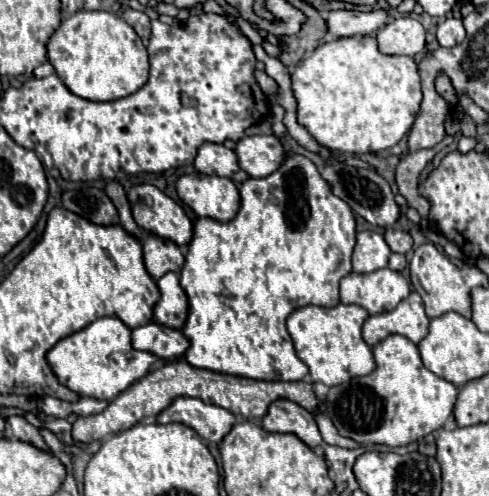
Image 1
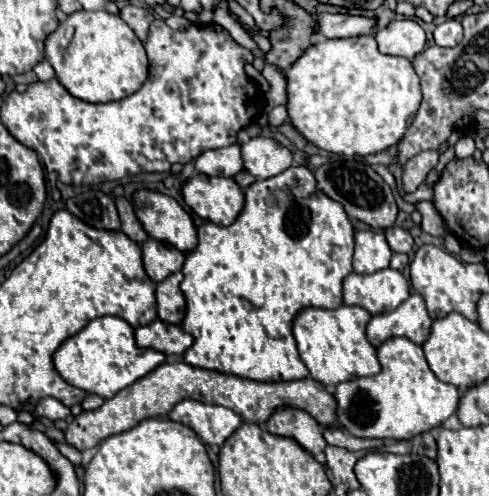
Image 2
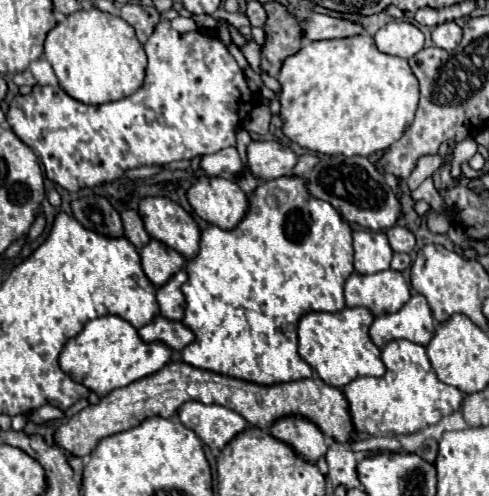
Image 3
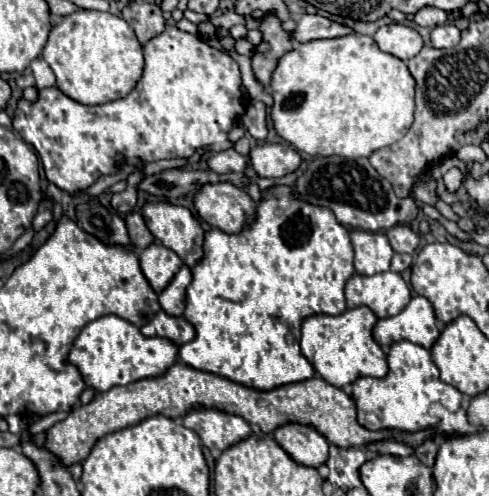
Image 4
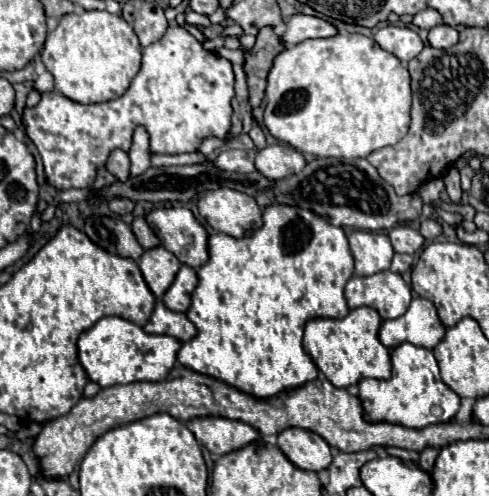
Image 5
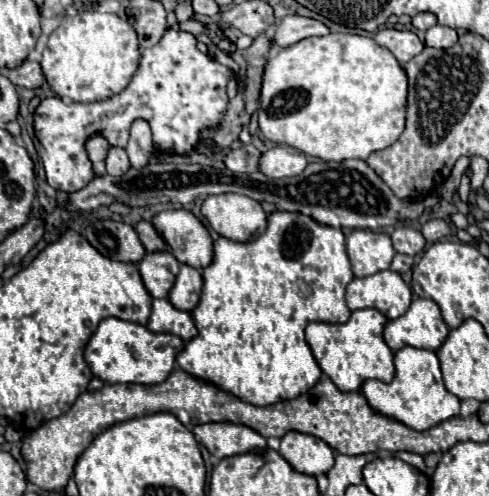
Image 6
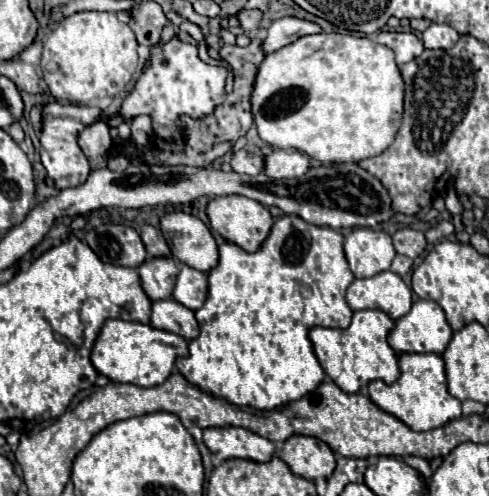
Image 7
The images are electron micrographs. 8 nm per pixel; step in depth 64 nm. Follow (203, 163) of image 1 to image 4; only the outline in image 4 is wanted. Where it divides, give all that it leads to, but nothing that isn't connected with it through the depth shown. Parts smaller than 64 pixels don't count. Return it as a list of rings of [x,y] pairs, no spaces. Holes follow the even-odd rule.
[[[234,148],[222,150],[218,154],[214,154],[208,160],[208,166],[218,172],[218,174],[228,174],[228,172],[246,172],[246,168],[250,166],[250,156],[248,154],[240,154]]]

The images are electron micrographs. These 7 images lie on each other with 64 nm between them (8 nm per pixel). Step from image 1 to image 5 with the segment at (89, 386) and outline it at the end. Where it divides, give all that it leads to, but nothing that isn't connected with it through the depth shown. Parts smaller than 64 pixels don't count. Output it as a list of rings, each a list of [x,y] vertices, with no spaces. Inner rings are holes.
[[[118,316],[100,318],[78,340],[78,358],[90,380],[102,388],[130,382],[162,382],[176,362],[180,342],[164,334],[148,334],[142,326]]]

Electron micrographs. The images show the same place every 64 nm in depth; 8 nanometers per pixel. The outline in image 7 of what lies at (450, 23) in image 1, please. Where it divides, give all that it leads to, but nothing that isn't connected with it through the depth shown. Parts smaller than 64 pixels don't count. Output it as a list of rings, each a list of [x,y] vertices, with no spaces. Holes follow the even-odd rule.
[[[430,24],[424,32],[422,32],[422,42],[424,42],[424,48],[428,50],[448,50],[452,48],[456,42],[458,42],[458,32],[448,26],[448,24]]]

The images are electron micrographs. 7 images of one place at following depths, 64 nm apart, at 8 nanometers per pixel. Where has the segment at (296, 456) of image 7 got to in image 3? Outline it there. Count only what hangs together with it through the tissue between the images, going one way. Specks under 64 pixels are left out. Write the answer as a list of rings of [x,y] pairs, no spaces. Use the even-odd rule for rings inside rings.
[[[282,418],[276,420],[270,428],[270,434],[278,438],[280,442],[288,444],[298,456],[304,460],[316,464],[318,458],[322,458],[328,450],[324,434],[318,430],[318,426],[306,418]]]

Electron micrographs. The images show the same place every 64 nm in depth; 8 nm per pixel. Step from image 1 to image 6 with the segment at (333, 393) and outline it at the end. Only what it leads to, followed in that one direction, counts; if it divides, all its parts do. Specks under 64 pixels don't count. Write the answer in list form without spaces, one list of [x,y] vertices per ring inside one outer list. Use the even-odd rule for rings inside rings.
[[[408,346],[394,354],[394,364],[396,364],[396,376],[390,384],[380,382],[380,380],[366,380],[362,386],[362,394],[366,396],[368,404],[376,412],[388,418],[394,418],[410,426],[412,430],[428,430],[460,414],[460,400],[446,390],[436,352]]]

